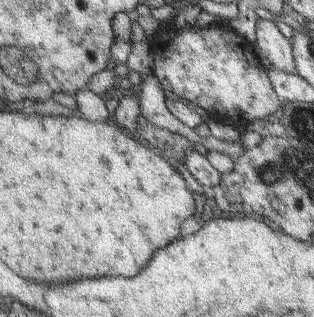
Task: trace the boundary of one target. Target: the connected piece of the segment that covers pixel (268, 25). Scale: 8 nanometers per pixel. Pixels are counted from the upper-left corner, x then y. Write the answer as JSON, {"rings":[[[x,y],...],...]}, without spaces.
{"rings":[[[258,19],[254,27],[259,51],[269,60],[270,66],[285,72],[285,74],[296,73],[290,40],[281,35],[275,22]]]}

